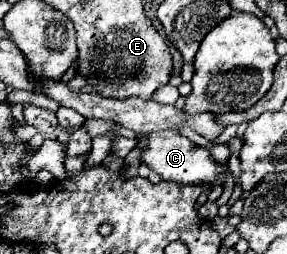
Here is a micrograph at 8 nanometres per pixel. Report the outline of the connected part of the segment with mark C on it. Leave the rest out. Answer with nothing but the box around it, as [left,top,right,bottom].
[136,130,226,182]

